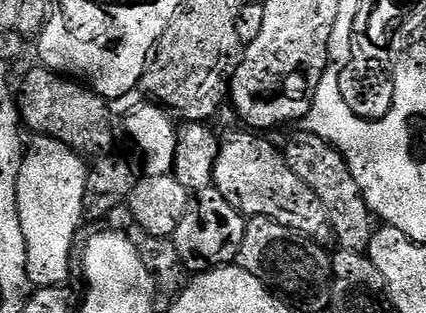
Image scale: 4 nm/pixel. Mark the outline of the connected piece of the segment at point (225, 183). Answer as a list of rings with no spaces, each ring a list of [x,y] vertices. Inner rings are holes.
[[[244,129],[220,139],[219,156],[215,160],[213,186],[240,214],[255,218],[272,218],[284,226],[292,226],[294,230],[311,238],[315,242],[329,244],[334,241],[333,229],[327,216],[327,208],[291,172],[285,162],[284,153],[268,142],[268,137],[257,132],[246,132]],[[242,130],[242,131],[241,131]],[[249,133],[249,134],[244,134]]]

